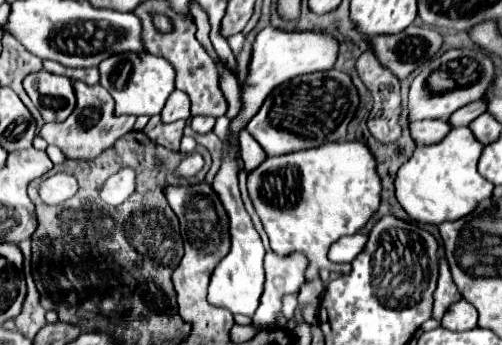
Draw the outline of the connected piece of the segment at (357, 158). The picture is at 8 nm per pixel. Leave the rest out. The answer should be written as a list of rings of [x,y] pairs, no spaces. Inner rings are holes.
[[[336,141],[280,157],[268,157],[256,173],[248,175],[248,193],[264,225],[274,253],[304,253],[310,261],[306,279],[316,279],[318,269],[348,273],[350,265],[332,265],[326,259],[328,247],[344,235],[358,233],[380,205],[382,181],[376,171],[376,157],[362,141]]]

